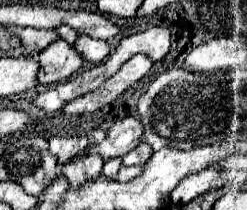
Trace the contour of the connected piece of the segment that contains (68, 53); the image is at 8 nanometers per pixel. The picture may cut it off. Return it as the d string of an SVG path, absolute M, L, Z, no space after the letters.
M62 39L48 45L48 49L38 53L38 83L58 83L62 79L68 79L72 73L76 73L84 59Z

